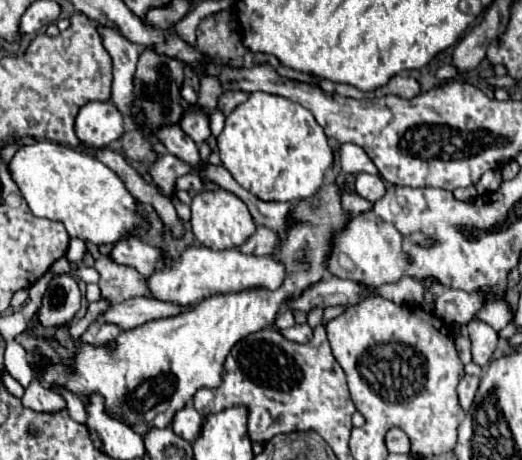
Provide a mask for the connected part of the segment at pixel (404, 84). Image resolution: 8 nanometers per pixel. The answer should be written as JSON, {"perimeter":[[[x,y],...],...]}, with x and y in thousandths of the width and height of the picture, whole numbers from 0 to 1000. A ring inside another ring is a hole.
{"perimeter":[[[753,165],[738,187],[734,204],[757,204],[768,213],[795,213],[807,204],[807,187],[791,165]]]}

